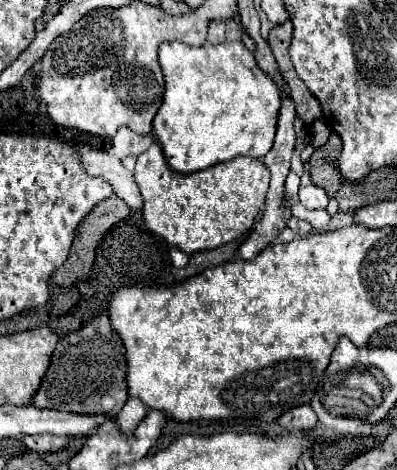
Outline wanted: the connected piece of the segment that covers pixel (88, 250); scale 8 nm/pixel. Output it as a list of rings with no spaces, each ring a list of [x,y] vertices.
[[[110,197],[110,199],[102,201],[102,203],[98,203],[98,205],[84,217],[84,221],[80,223],[80,227],[76,229],[76,237],[74,237],[74,243],[72,243],[72,247],[70,247],[68,259],[66,259],[66,263],[64,263],[62,267],[58,267],[58,269],[52,273],[50,283],[58,285],[58,287],[70,287],[74,281],[86,279],[86,277],[90,275],[90,269],[92,269],[92,263],[94,263],[94,257],[96,257],[98,241],[102,239],[102,235],[104,235],[114,223],[126,219],[128,213],[130,213],[130,207],[128,207],[124,201],[120,201],[118,197]]]

